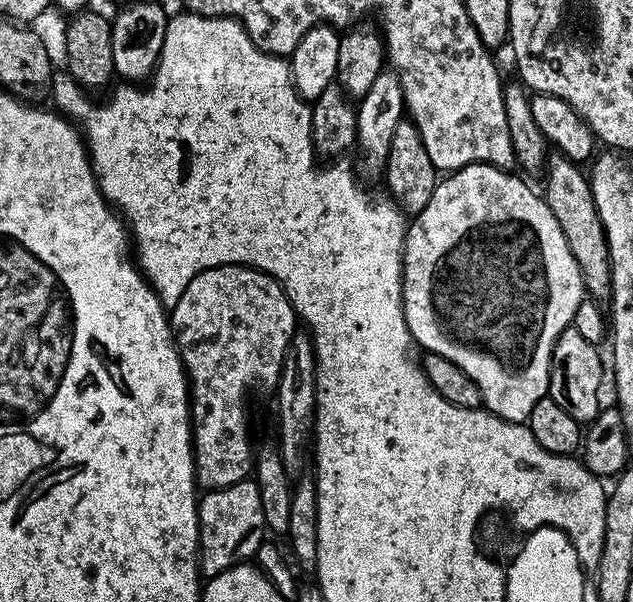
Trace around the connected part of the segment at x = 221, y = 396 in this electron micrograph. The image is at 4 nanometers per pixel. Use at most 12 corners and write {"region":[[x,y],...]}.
{"region":[[252,267],[195,276],[167,323],[197,486],[250,478],[245,394],[299,327]]}

